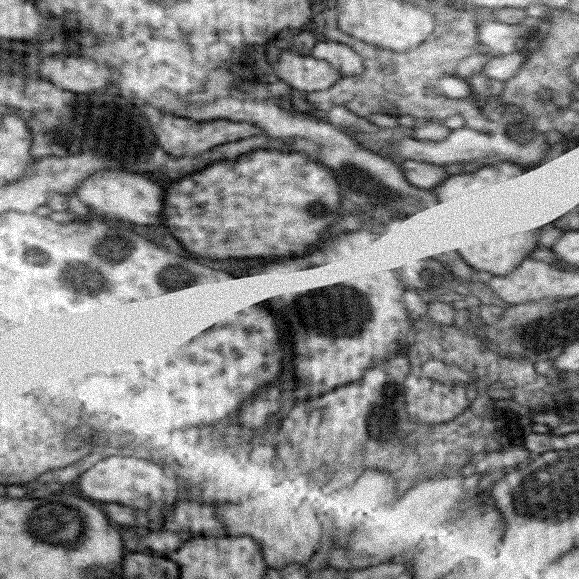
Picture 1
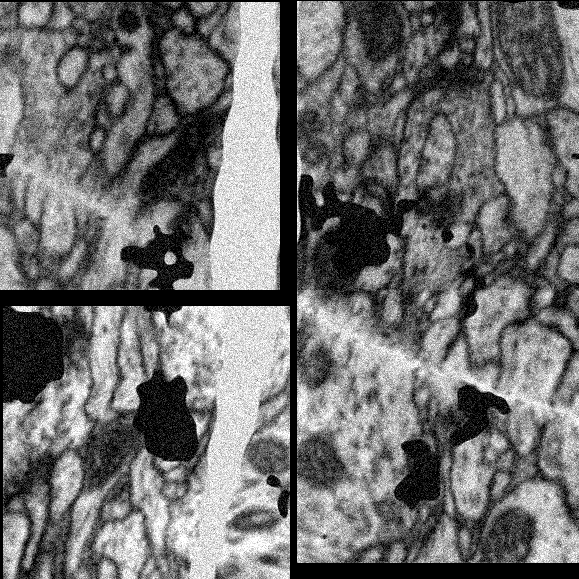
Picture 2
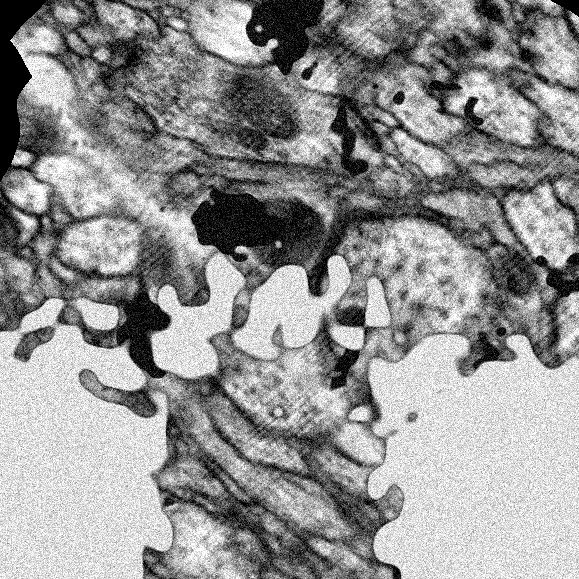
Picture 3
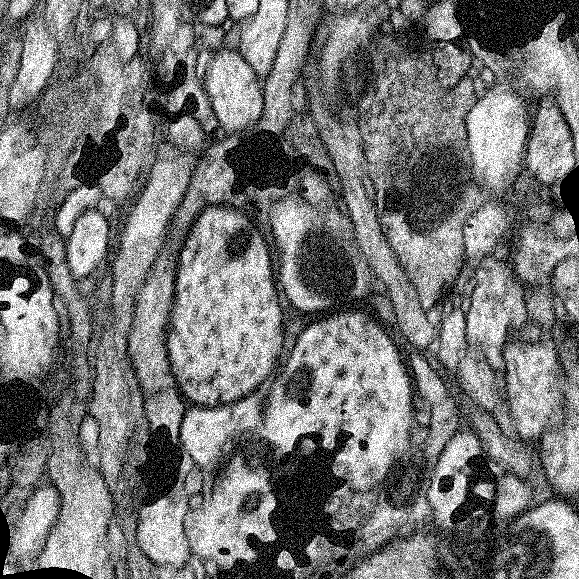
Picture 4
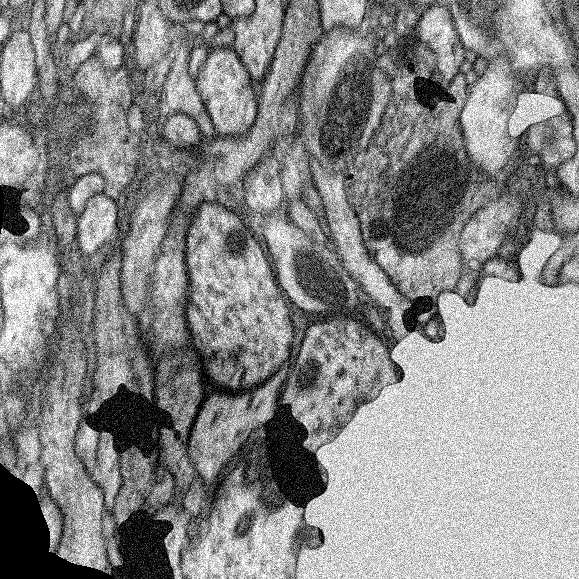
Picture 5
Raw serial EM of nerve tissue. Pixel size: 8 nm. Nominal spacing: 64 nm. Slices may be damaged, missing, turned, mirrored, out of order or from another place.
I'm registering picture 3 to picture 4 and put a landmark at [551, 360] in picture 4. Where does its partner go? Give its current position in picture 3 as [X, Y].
[474, 74]

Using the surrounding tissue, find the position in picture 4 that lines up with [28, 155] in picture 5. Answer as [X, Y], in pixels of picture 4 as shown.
[26, 161]

